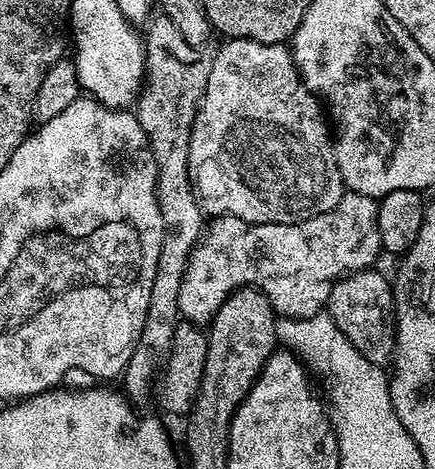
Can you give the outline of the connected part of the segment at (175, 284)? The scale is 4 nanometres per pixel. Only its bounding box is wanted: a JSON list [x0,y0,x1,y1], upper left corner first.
[122,18,209,403]

